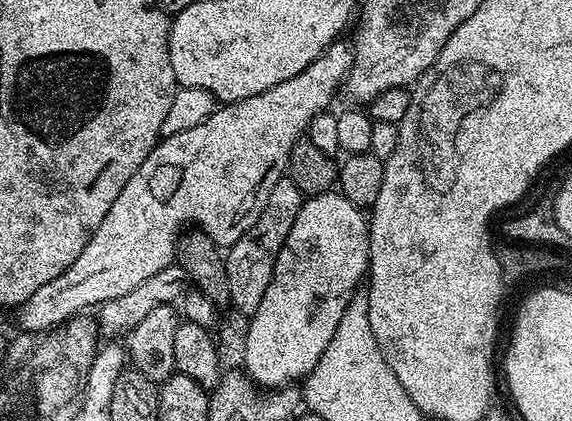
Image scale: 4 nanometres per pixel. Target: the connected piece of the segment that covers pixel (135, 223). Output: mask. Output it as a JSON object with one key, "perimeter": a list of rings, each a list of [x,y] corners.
{"perimeter":[[[337,39],[327,45],[318,59],[306,67],[306,71],[298,71],[294,79],[286,79],[286,83],[278,83],[258,95],[250,95],[250,99],[230,101],[221,104],[206,119],[206,123],[198,123],[198,127],[190,127],[186,131],[178,131],[174,135],[164,137],[148,152],[148,157],[130,175],[126,187],[122,187],[118,199],[106,211],[106,219],[98,223],[98,231],[82,247],[82,255],[58,275],[58,279],[50,279],[26,303],[18,306],[20,326],[23,332],[43,335],[63,325],[71,317],[79,316],[88,308],[99,307],[119,296],[134,291],[140,283],[145,283],[152,275],[158,274],[166,266],[173,264],[176,255],[176,240],[189,227],[210,235],[215,245],[230,247],[242,235],[246,235],[254,227],[258,215],[262,215],[266,199],[274,191],[274,183],[278,183],[288,172],[288,160],[291,149],[302,135],[307,134],[308,125],[329,108],[332,96],[341,92],[347,82],[348,72],[352,66],[352,45]]]}

